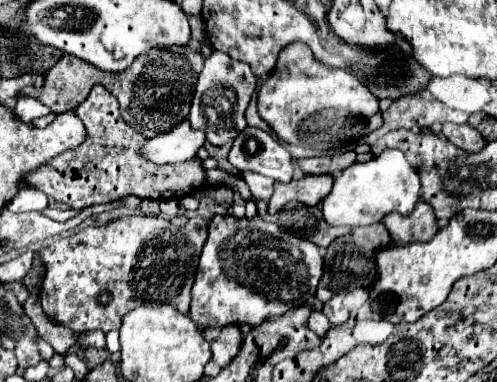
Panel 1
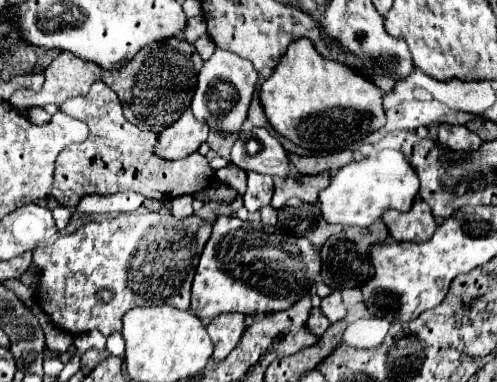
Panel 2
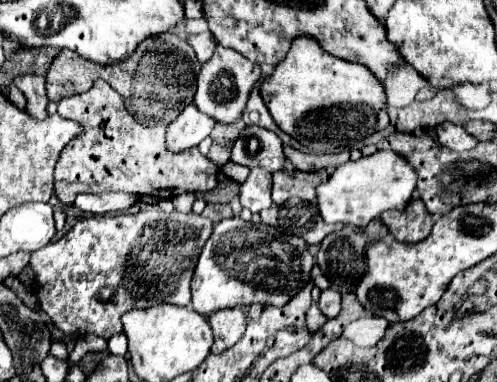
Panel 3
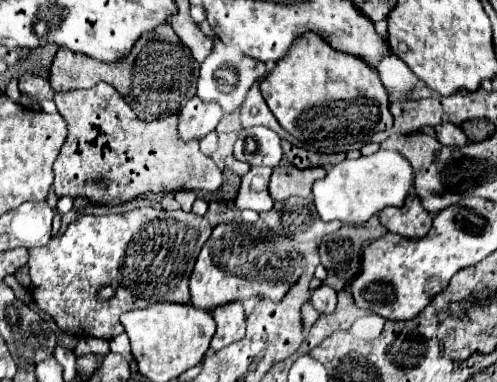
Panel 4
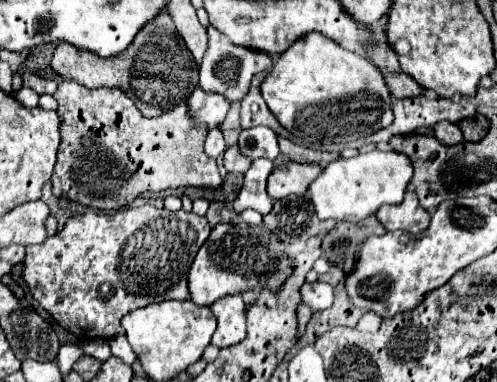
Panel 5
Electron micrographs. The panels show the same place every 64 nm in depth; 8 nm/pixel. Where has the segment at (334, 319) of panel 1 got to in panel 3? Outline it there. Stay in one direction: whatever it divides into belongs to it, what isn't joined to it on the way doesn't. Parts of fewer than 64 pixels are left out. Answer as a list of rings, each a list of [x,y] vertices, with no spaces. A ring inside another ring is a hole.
[[[332,288],[322,290],[320,300],[318,300],[318,308],[326,318],[334,318],[340,312],[340,292],[336,292]]]

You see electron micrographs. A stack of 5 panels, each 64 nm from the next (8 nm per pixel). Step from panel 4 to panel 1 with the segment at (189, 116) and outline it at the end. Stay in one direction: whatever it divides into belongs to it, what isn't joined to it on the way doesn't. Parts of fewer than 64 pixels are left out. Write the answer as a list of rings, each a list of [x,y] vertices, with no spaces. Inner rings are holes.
[[[184,120],[178,124],[178,128],[172,128],[170,132],[158,134],[152,140],[148,140],[140,148],[140,154],[156,164],[176,164],[192,160],[202,144],[204,144],[204,132],[194,130]]]

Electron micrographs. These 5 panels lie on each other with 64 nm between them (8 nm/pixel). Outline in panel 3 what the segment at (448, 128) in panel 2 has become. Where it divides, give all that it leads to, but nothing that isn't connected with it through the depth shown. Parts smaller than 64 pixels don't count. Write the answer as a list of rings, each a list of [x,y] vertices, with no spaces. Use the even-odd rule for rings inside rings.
[[[444,122],[436,128],[436,134],[438,134],[438,140],[444,148],[448,150],[456,150],[456,152],[462,152],[462,150],[468,150],[468,148],[474,148],[476,146],[476,138],[472,138],[462,126],[458,124],[452,124],[452,122]]]

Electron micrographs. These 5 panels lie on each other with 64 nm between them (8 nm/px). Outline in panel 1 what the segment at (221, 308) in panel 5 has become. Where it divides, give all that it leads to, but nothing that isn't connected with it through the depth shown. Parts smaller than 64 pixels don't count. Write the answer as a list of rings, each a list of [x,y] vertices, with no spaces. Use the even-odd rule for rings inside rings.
[[[228,324],[228,328],[206,328],[204,336],[212,346],[212,362],[218,366],[226,366],[242,344],[242,330],[238,324]]]

